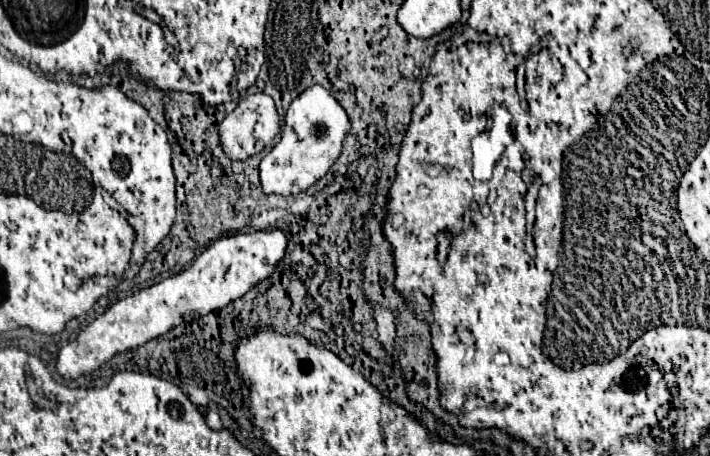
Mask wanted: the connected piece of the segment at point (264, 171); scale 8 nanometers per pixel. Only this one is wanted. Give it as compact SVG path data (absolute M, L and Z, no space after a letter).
M312 86L292 100L286 122L282 126L282 138L272 152L260 162L260 182L264 194L300 194L326 176L330 166L342 152L342 142L348 134L350 122L344 108L322 86Z

